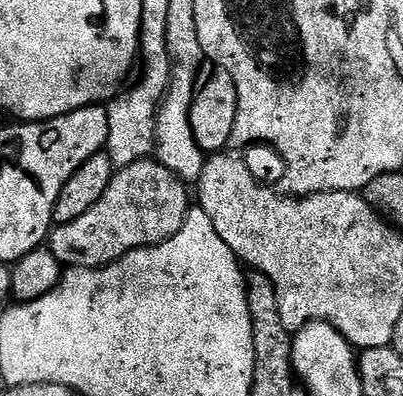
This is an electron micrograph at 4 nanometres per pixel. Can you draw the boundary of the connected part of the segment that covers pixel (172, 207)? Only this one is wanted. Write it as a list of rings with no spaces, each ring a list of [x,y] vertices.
[[[154,158],[142,159],[115,172],[109,189],[89,213],[77,221],[58,224],[49,236],[50,251],[64,268],[107,267],[130,251],[155,247],[177,233],[187,219],[188,184]]]

